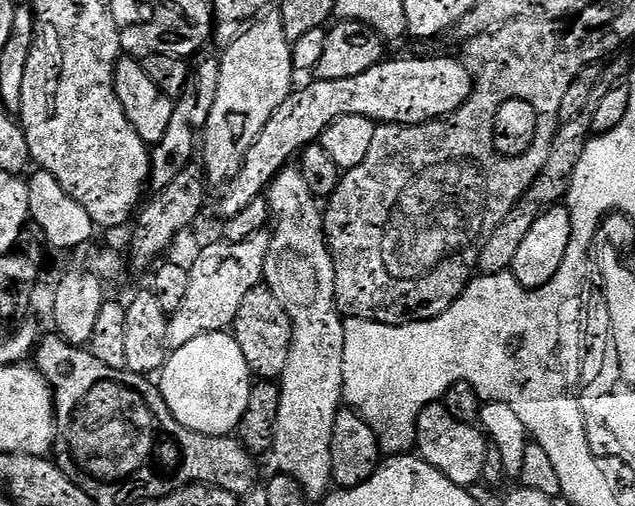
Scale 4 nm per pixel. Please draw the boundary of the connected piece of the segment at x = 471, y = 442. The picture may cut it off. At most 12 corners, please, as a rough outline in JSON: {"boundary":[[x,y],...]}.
{"boundary":[[426,405],[418,456],[453,483],[482,482],[488,438]]}

